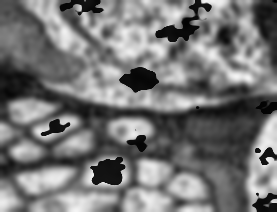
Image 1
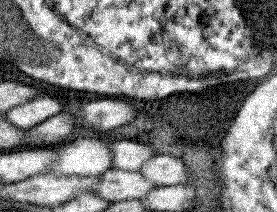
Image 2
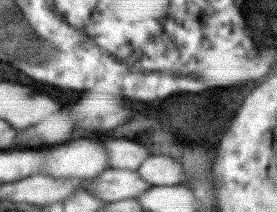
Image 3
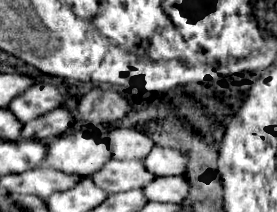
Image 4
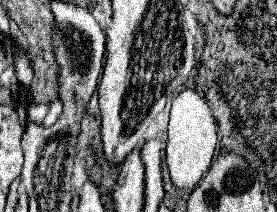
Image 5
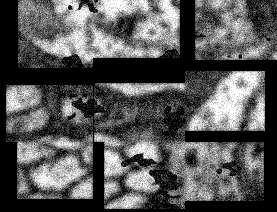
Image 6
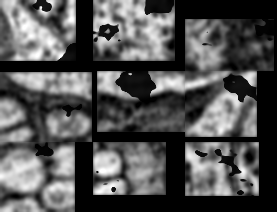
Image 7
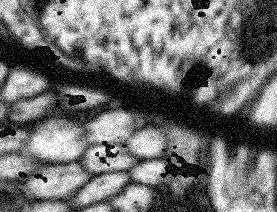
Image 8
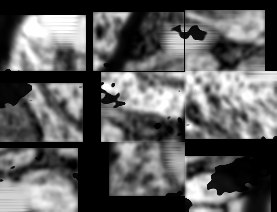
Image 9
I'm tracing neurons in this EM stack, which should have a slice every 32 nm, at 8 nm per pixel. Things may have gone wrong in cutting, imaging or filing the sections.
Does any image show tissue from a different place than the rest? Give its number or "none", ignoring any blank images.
5

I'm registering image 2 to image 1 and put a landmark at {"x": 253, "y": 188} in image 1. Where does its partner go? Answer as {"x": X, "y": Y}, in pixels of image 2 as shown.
{"x": 234, "y": 171}

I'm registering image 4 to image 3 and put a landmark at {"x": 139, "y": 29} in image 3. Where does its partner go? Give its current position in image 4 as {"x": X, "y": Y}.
{"x": 146, "y": 19}

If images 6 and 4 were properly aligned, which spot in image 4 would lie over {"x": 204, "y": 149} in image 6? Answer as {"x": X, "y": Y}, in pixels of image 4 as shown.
{"x": 243, "y": 158}

